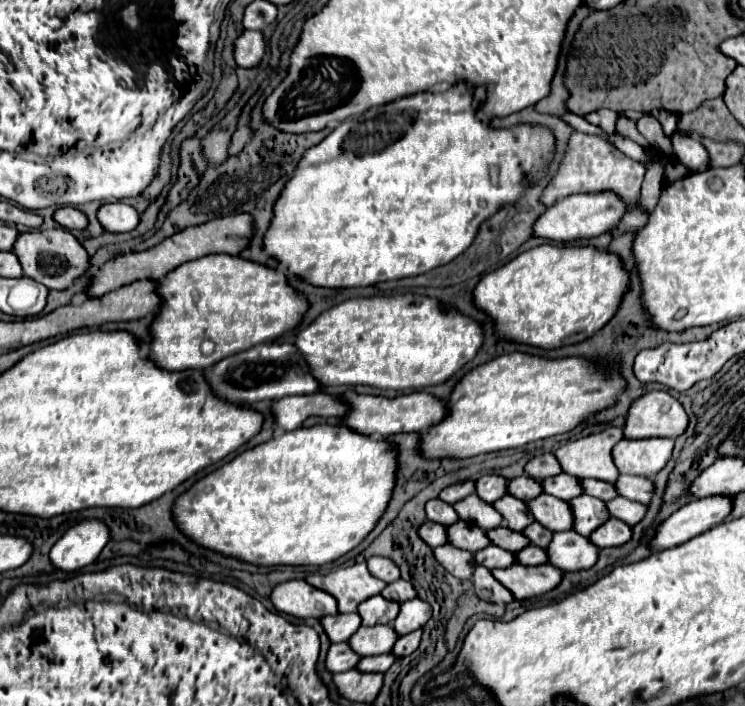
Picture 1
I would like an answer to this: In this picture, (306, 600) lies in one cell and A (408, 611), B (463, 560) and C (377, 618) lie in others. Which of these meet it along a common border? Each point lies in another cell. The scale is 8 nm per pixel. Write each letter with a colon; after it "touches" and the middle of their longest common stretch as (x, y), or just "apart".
A: apart
B: apart
C: apart

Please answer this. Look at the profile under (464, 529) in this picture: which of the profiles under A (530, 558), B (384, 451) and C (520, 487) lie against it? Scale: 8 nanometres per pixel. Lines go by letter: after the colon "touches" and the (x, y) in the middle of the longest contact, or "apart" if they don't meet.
A: apart
B: apart
C: apart

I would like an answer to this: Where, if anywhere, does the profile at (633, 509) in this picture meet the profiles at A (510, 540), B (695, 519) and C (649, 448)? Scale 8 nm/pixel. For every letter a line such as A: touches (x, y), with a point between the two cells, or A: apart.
A: apart
B: apart
C: apart

